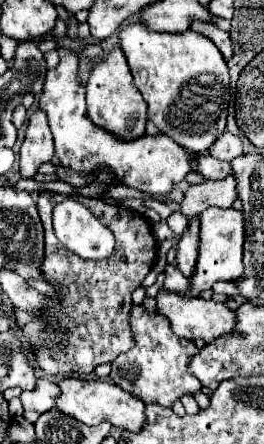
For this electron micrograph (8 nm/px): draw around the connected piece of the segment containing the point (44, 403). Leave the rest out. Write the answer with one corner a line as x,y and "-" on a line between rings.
39,378
35,390
21,394
21,402
23,402
25,410
45,412
45,410
53,408
55,396
57,396
57,384
45,380
45,378

